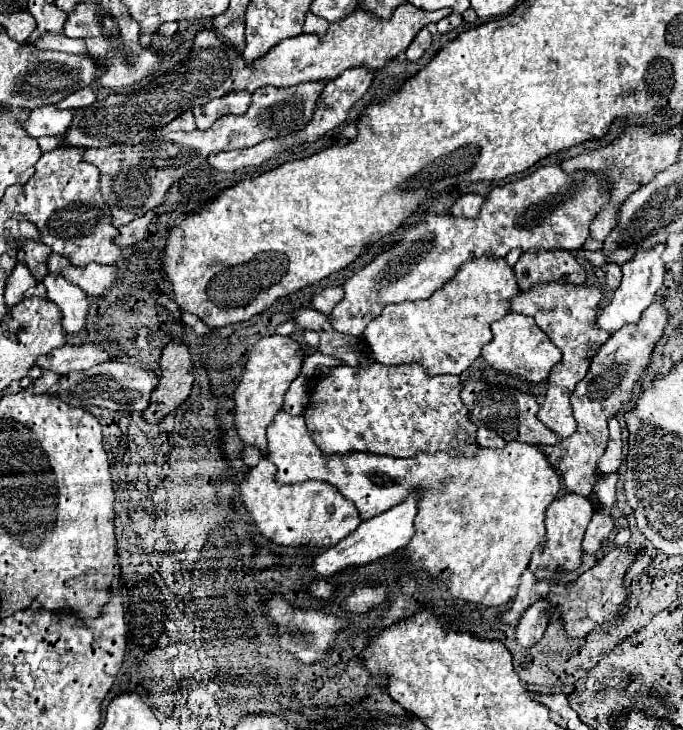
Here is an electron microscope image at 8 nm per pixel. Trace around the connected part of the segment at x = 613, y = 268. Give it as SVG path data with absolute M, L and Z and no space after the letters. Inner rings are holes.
M617 264L607 266L607 278L605 278L605 288L609 292L615 292L615 288L621 284L621 268Z

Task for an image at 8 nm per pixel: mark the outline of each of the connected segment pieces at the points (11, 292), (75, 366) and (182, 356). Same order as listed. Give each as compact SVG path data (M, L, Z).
M17 264L15 266L17 272L13 272L9 278L7 278L7 286L5 286L5 302L7 306L15 306L29 288L37 286L37 280L31 276L29 268L25 264Z
M97 344L61 346L61 348L51 350L45 356L39 356L39 360L35 360L35 366L43 370L51 370L55 374L67 374L71 370L87 370L109 358L111 356Z
M169 342L159 362L159 382L151 394L151 404L143 412L149 424L159 424L169 412L173 412L191 392L193 374L189 350L181 344Z

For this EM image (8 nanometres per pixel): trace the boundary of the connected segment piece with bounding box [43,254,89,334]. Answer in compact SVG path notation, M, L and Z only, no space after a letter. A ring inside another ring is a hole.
M51 254L49 260L49 274L43 280L43 286L47 288L47 298L57 304L57 308L61 310L61 326L67 334L81 334L85 332L85 324L87 324L87 294L79 288L69 284L67 280L63 280L61 276L61 268L69 266L67 260L63 260L63 256L55 256Z

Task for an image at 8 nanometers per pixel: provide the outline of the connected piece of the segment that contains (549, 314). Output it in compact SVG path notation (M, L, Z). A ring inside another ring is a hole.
M561 282L537 284L535 288L519 292L515 298L511 298L509 312L519 312L519 314L525 314L525 316L533 316L537 326L563 352L563 360L549 374L549 380L547 380L549 388L547 388L547 394L545 394L545 402L543 402L543 408L537 414L539 420L543 424L547 424L547 428L551 428L561 438L571 436L577 428L569 396L575 390L575 384L585 378L591 358L599 352L601 344L605 344L607 338L611 336L605 330L595 328L603 298L605 298L605 292L599 290L597 286L587 286L587 284L575 286L575 284L561 284Z

